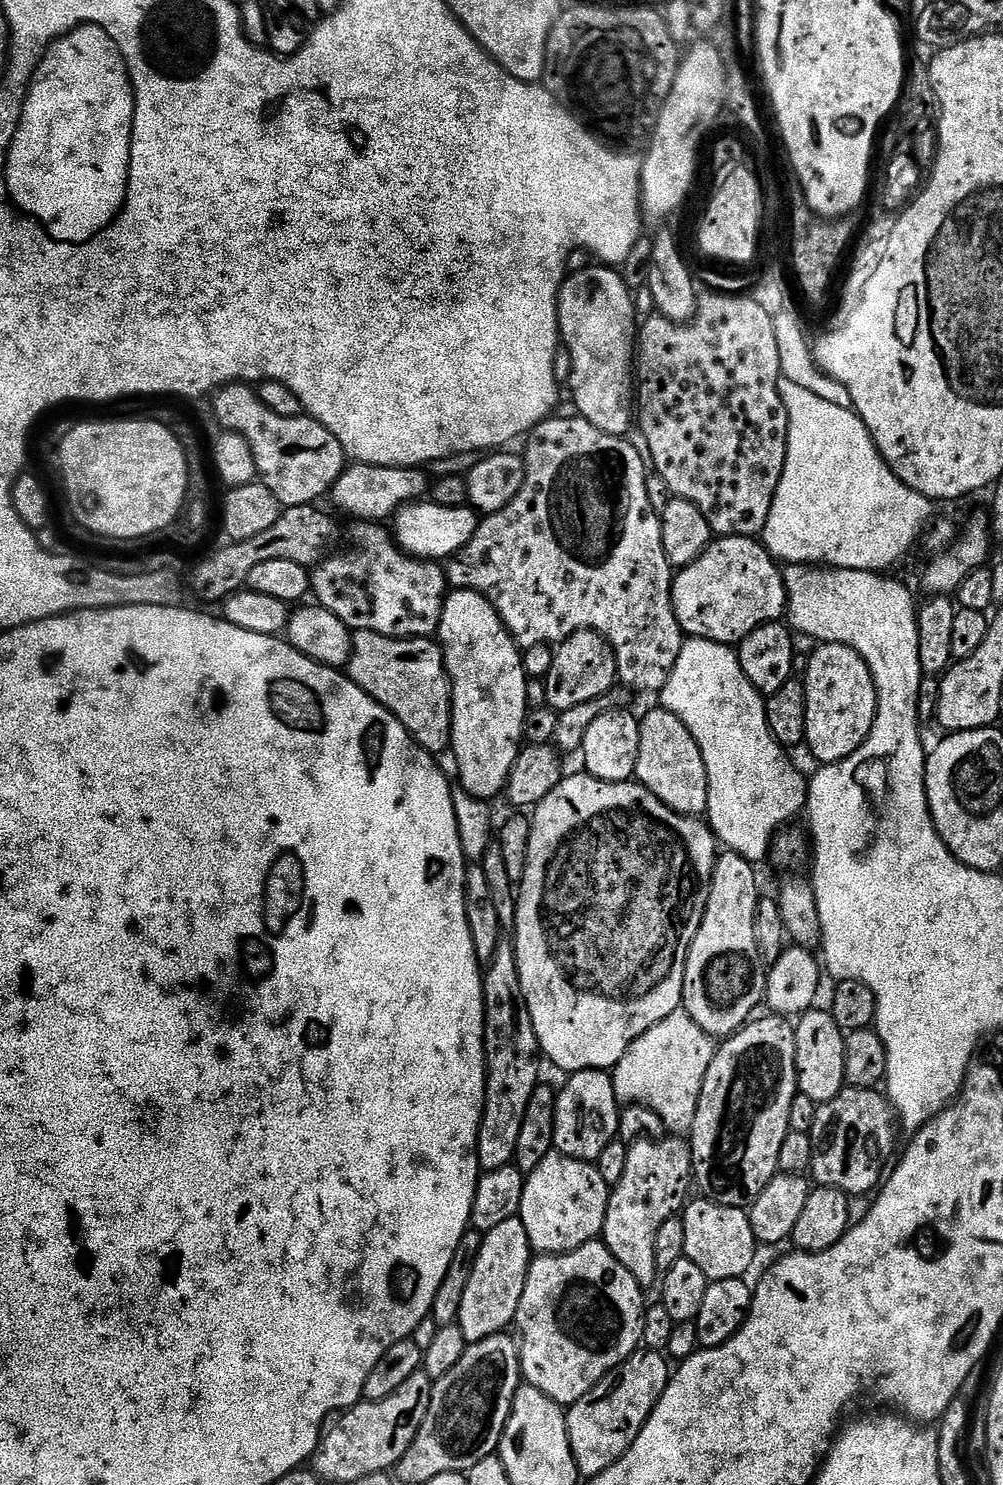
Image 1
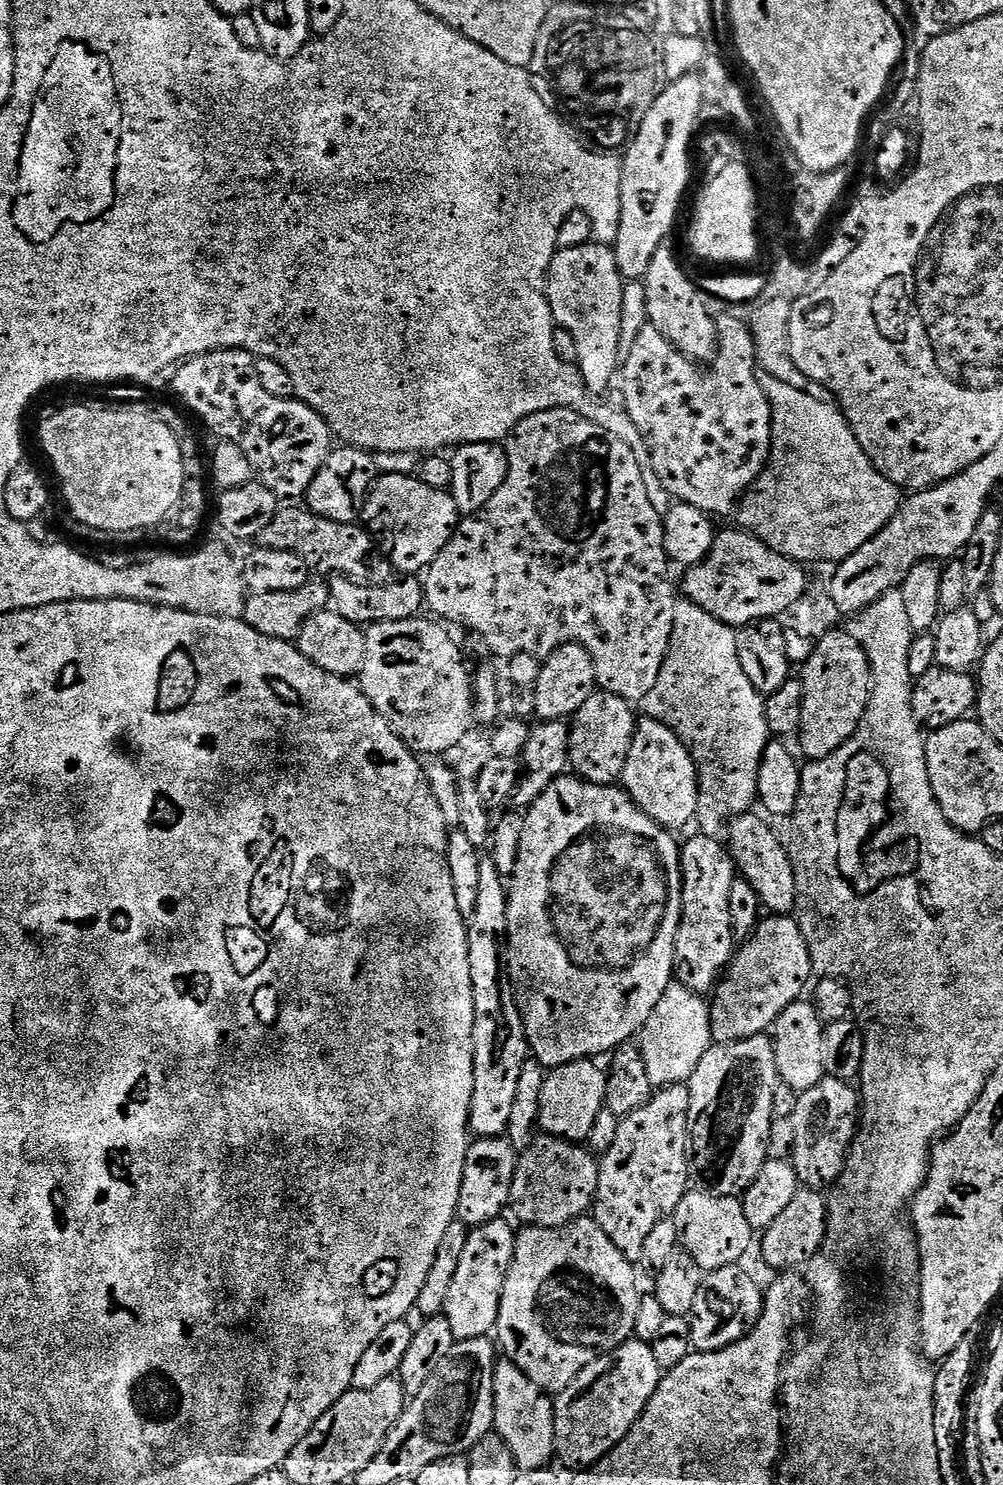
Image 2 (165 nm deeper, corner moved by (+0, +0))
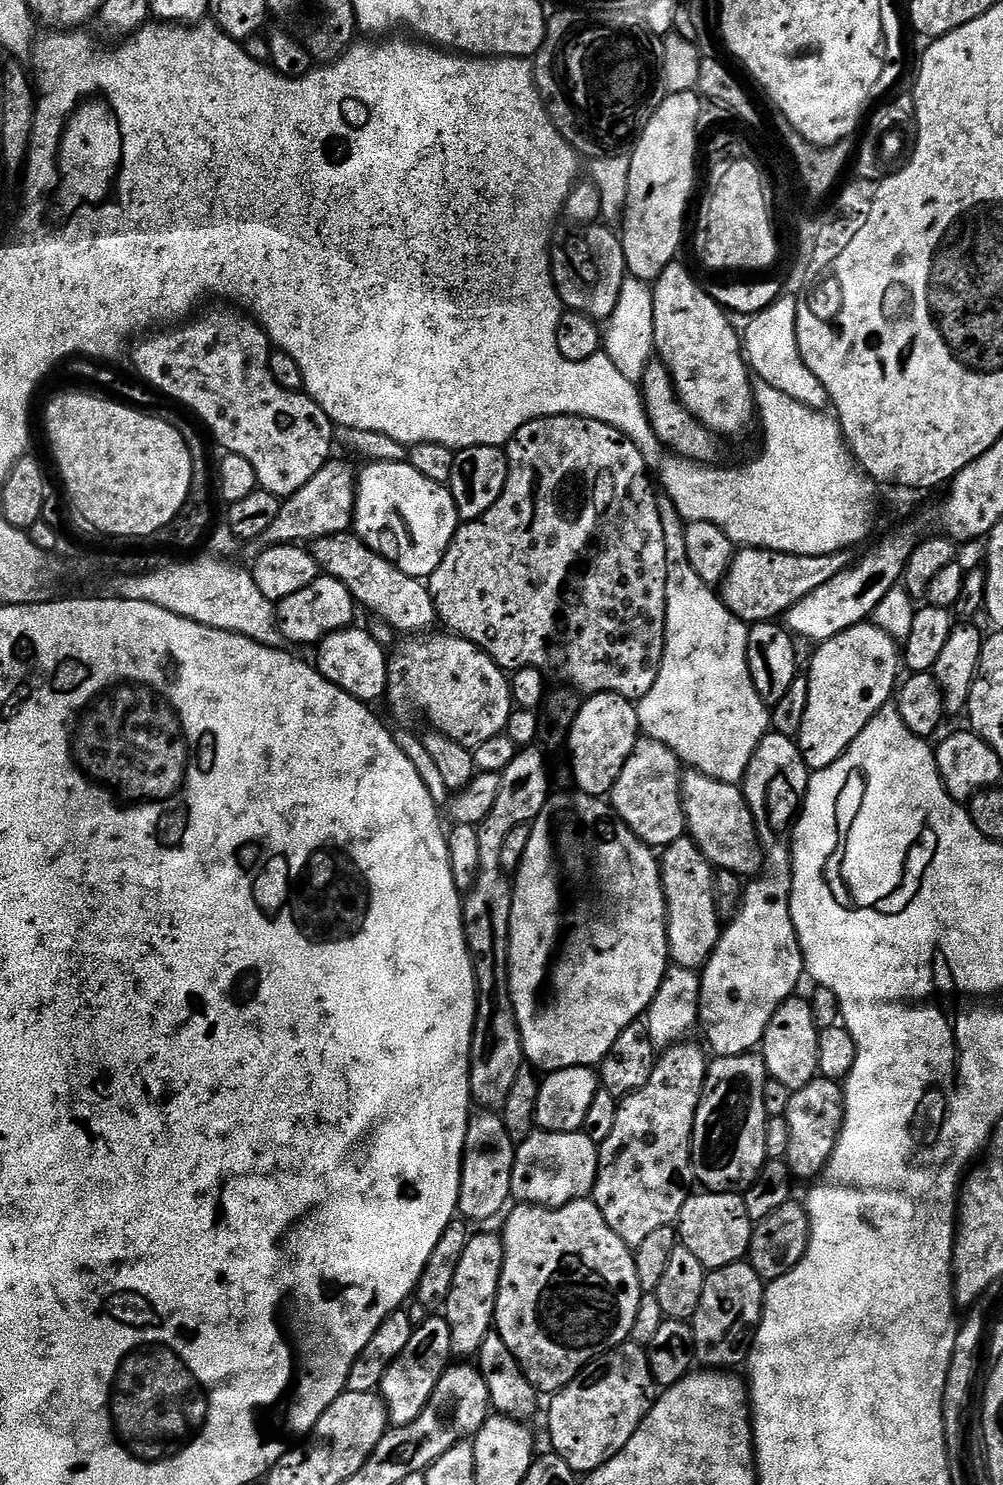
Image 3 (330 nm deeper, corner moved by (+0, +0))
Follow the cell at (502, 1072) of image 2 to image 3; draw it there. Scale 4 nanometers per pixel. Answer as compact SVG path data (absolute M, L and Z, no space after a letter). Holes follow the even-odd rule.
M507 988L505 992L476 992L476 1033L472 1036L472 1098L481 1109L503 1109L506 1098L510 1094L510 1086L514 1086L514 1078L518 1078L518 1070L525 1067L524 1047L520 1041L520 1027L516 1021L516 1011L512 1005L512 995Z

